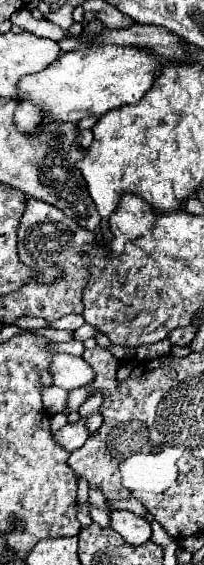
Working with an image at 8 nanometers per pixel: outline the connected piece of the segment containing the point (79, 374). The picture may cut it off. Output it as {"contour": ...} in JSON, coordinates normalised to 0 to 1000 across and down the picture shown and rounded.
{"contour":[[[270,627],[240,658],[260,662],[270,683],[309,690],[377,690],[407,683],[436,683],[466,669],[466,658],[446,648],[377,630],[348,627]]]}

